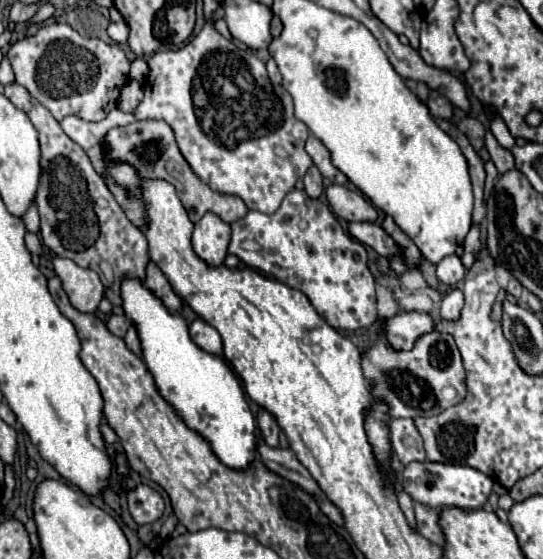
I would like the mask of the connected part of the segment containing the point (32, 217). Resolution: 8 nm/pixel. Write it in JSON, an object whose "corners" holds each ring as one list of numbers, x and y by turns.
{"corners":[[31,204,29,206,29,210,27,210,27,214,23,216,23,222,25,222,25,226,27,226,27,230,29,232,39,232,39,212,37,212,37,208,35,208,35,204]]}

